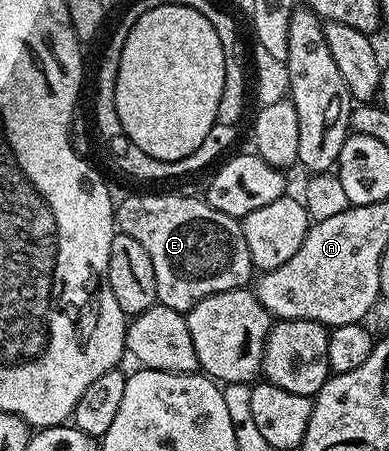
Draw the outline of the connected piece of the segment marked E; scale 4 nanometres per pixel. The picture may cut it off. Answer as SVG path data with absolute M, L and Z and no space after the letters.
M137 193L122 201L120 198L115 205L116 228L131 235L131 239L139 239L143 251L151 258L151 267L155 267L158 302L184 314L199 299L246 288L255 277L240 220L215 211L208 201L197 197L184 197L181 193Z

